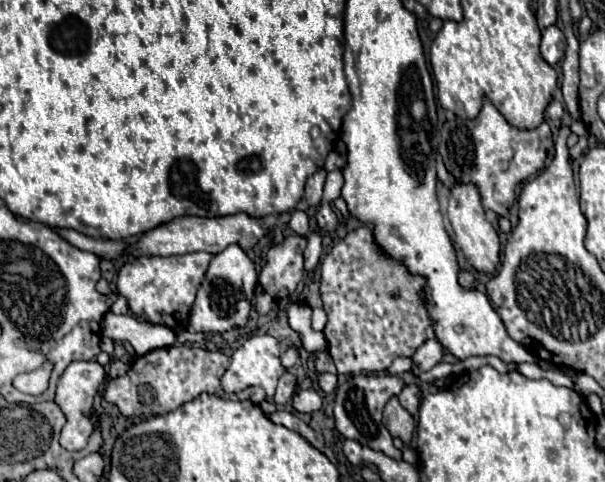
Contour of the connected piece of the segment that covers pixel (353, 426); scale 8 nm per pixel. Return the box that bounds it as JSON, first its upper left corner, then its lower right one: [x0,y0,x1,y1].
[333,374,405,460]

